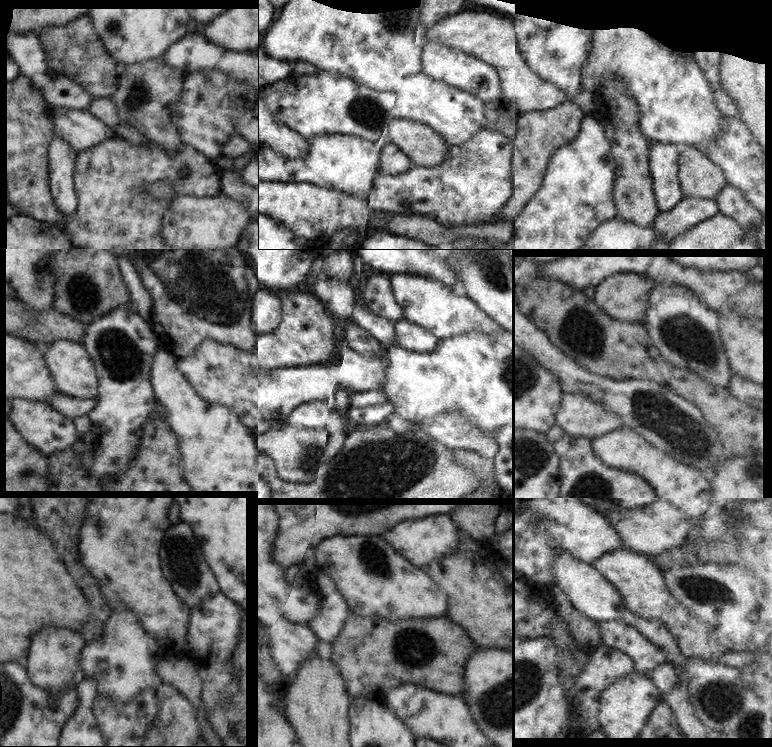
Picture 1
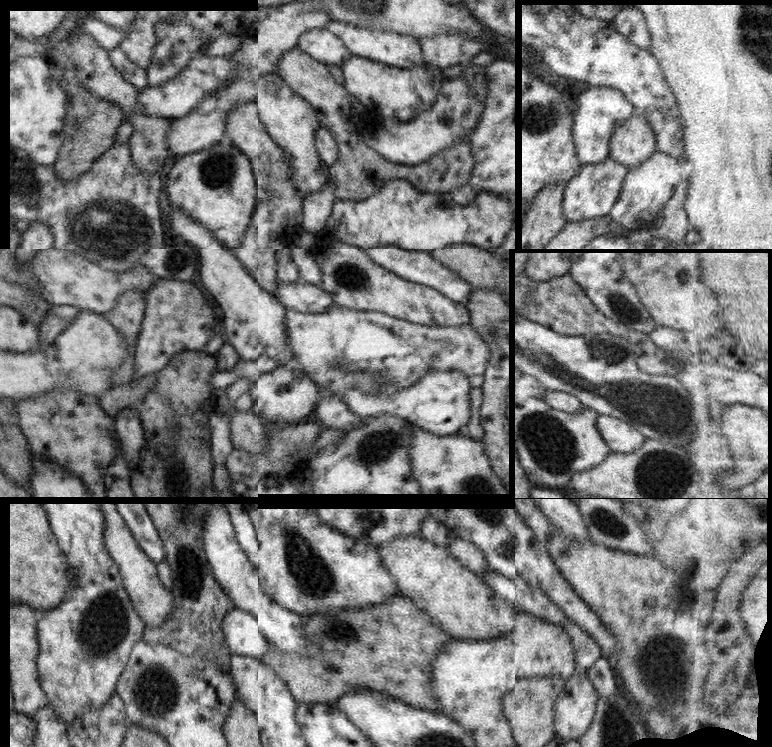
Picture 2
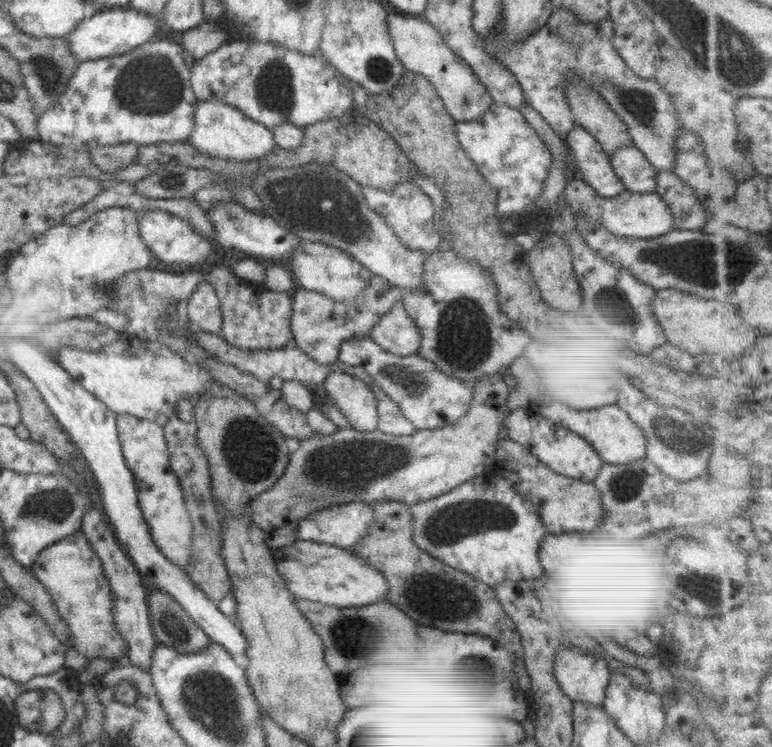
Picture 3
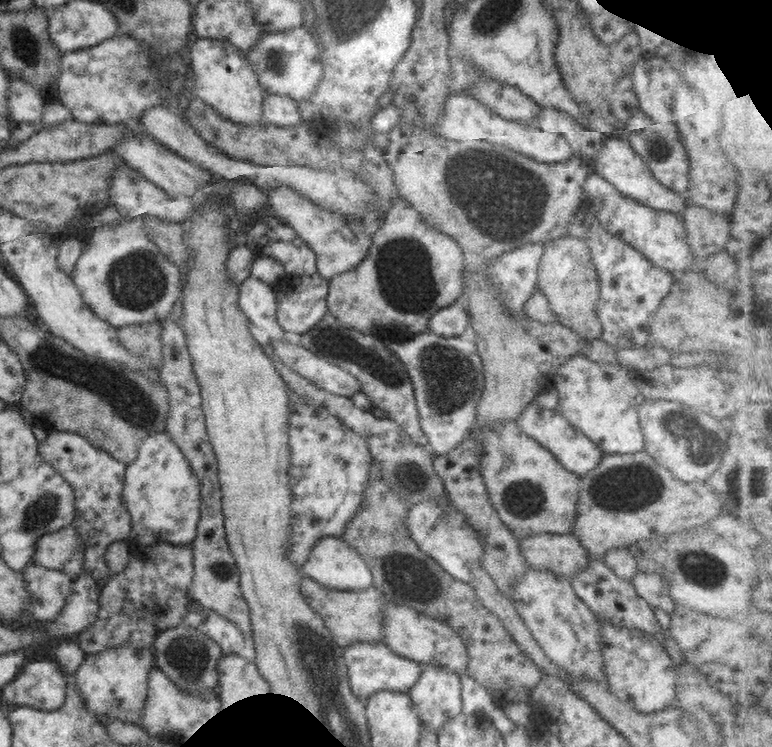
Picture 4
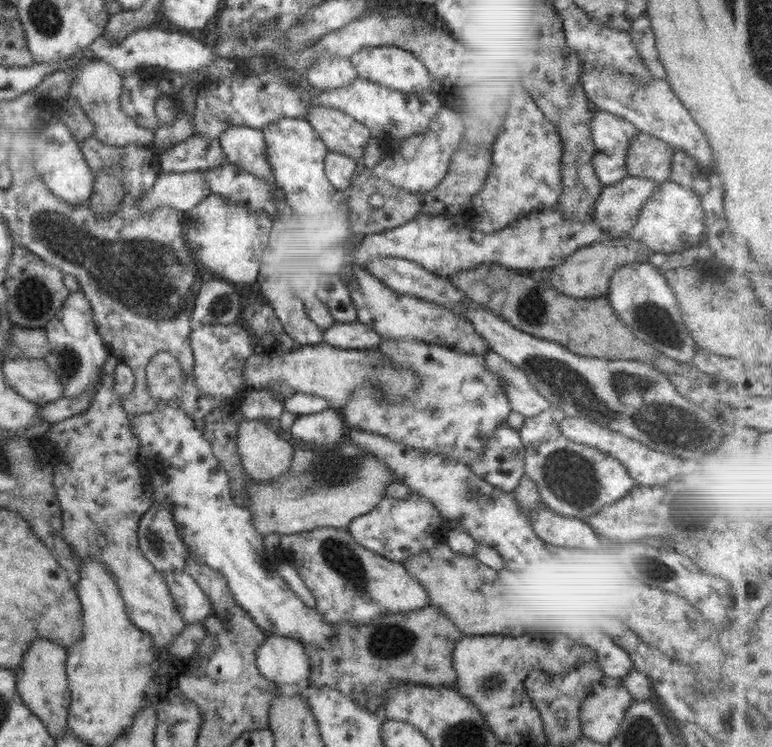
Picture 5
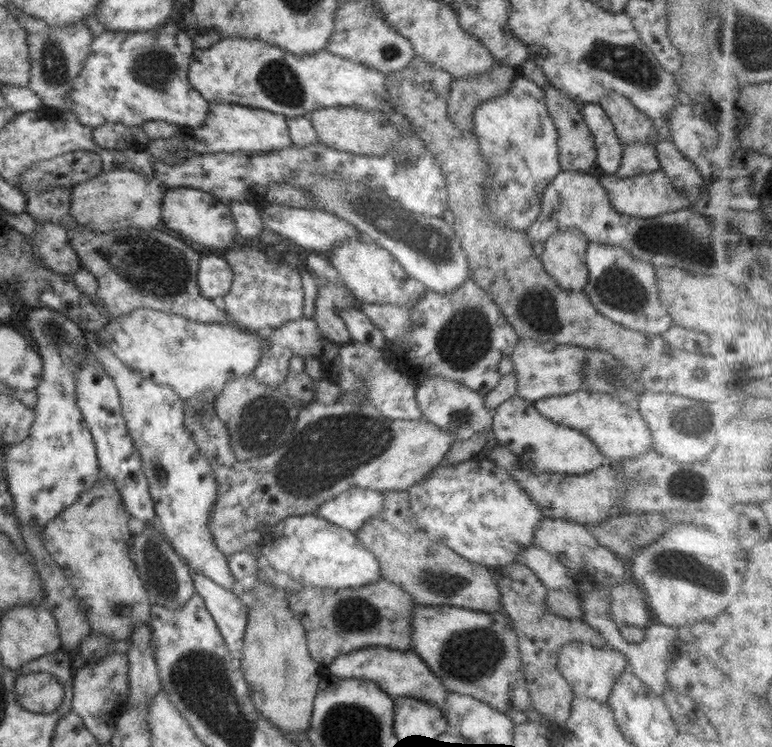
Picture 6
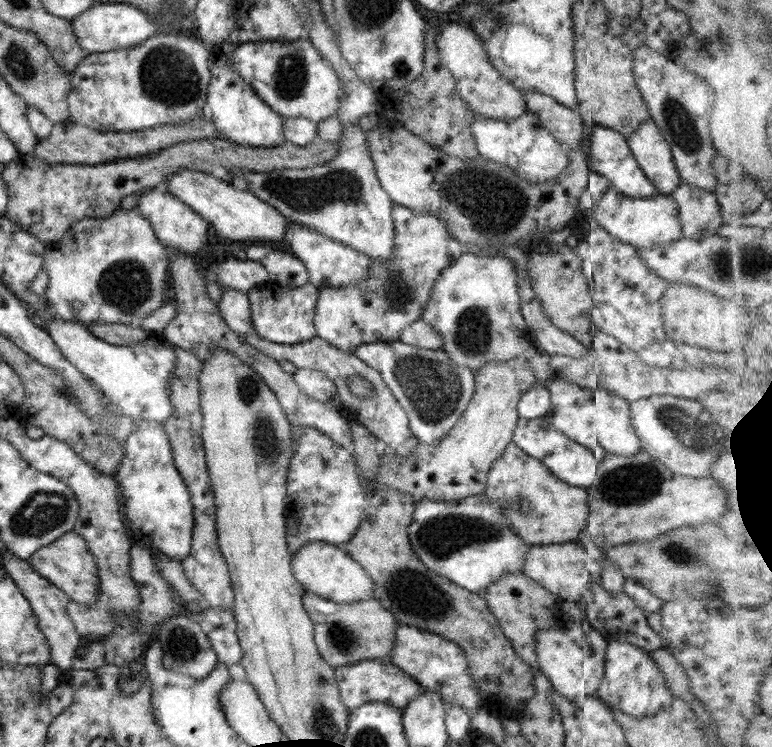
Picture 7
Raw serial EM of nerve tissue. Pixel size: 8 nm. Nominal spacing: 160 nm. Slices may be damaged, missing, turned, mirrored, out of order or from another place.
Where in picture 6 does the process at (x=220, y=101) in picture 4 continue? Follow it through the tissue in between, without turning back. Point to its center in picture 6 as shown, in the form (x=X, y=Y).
(x=232, y=129)

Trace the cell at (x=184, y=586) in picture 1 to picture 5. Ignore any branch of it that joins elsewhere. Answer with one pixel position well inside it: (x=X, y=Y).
(x=158, y=541)

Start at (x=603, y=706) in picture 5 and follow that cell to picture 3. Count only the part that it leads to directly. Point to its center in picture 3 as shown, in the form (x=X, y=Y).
(x=582, y=676)

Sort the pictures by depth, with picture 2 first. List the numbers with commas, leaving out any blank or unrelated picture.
2, 5, 1, 6, 3, 7, 4

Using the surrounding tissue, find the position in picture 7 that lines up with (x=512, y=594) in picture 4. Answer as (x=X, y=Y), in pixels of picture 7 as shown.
(x=503, y=603)

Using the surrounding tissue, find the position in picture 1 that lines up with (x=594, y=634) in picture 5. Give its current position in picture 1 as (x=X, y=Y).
(x=625, y=644)

